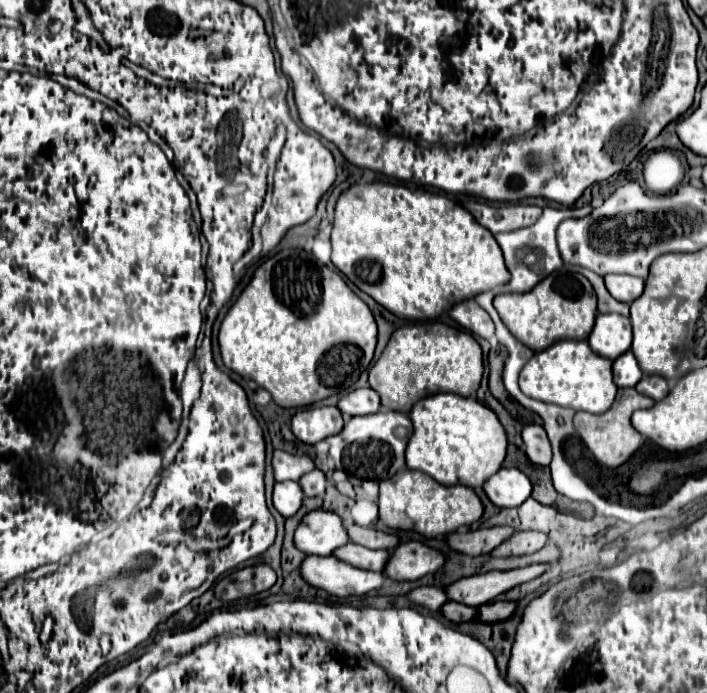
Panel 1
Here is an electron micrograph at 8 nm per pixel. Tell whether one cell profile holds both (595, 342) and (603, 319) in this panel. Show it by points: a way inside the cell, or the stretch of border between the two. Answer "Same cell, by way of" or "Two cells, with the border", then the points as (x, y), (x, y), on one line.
Same cell, by way of (600, 331)

